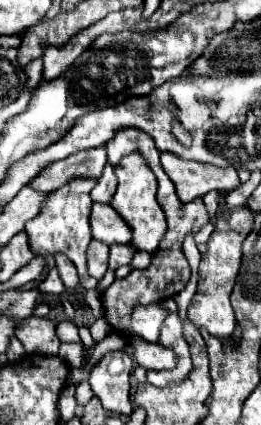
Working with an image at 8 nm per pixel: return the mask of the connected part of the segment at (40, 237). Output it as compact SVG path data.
M74 179L72 183L48 193L48 199L44 201L44 207L40 209L40 215L26 223L26 231L30 237L32 251L38 255L56 255L56 253L68 255L68 259L78 269L82 289L96 289L98 287L98 281L88 273L88 267L86 267L86 249L92 241L92 233L90 233L92 199L90 199L90 191L94 185L96 185L96 179Z

